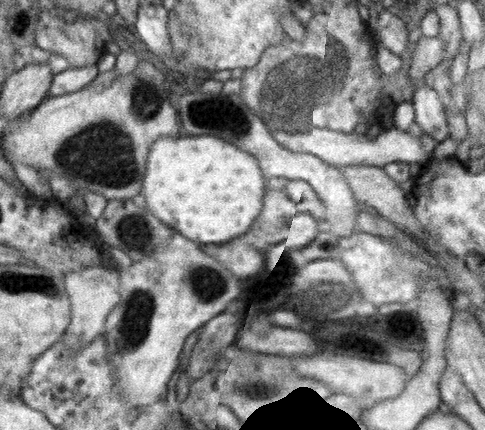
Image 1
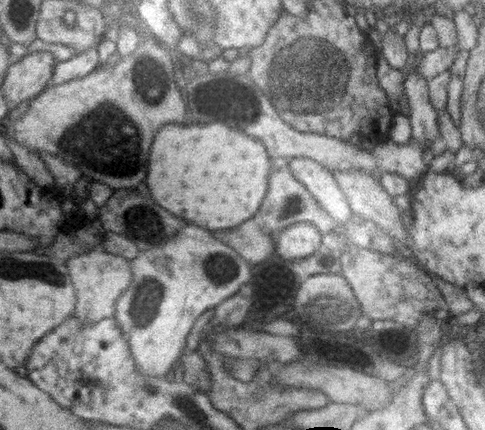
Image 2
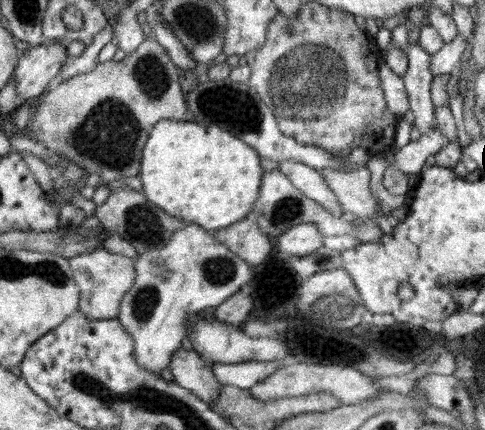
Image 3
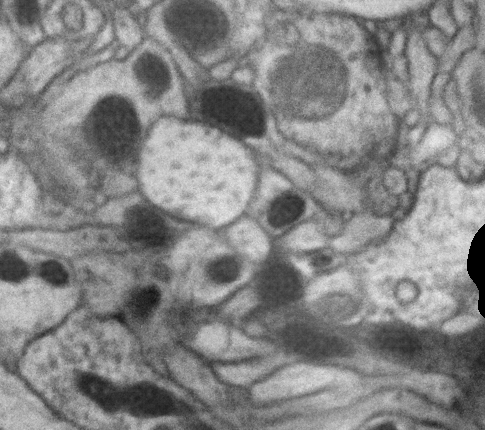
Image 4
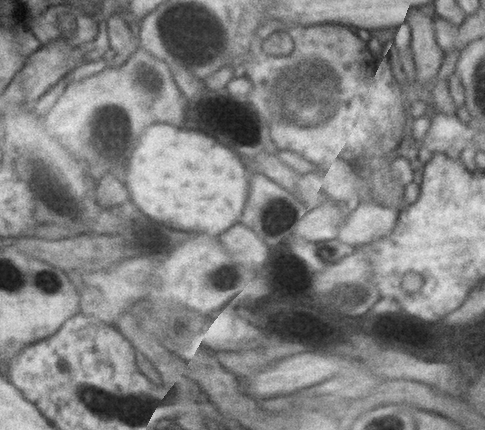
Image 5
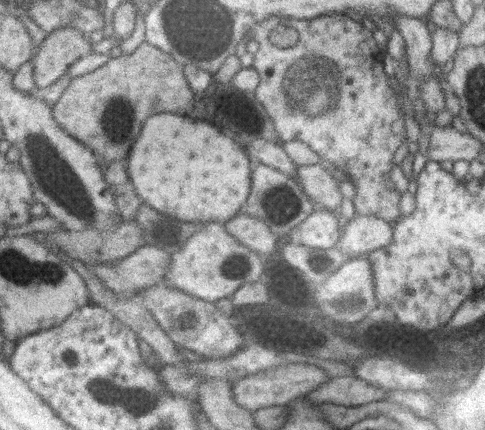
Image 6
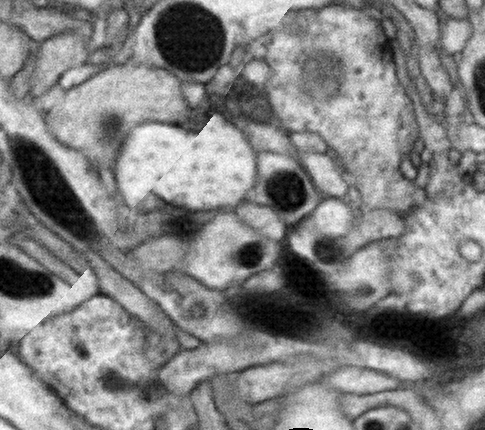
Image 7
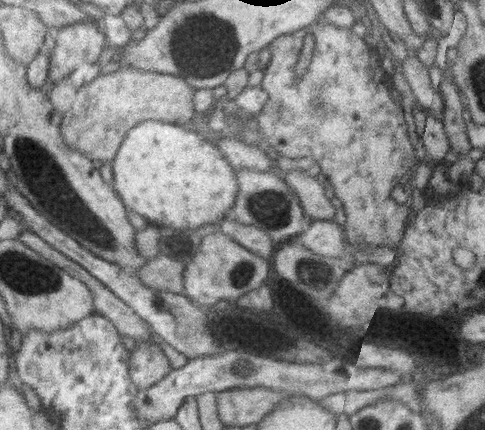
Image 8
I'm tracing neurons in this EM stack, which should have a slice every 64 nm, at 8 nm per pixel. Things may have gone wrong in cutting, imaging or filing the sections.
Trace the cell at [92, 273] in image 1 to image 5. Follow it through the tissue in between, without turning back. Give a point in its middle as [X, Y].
[104, 294]

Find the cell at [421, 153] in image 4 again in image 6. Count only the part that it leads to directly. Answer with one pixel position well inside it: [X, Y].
[445, 144]

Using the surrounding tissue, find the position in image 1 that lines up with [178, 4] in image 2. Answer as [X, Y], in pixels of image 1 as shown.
[175, 25]

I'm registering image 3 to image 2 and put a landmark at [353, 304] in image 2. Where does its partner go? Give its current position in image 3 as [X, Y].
[353, 301]

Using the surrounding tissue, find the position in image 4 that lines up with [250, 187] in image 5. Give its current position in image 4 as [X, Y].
[256, 178]

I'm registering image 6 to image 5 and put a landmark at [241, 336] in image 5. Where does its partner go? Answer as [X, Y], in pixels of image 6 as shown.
[235, 345]

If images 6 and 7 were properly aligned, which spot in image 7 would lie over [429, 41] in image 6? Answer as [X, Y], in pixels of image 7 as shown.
[438, 30]

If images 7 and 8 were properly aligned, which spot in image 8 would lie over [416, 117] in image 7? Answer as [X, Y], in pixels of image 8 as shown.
[409, 137]

